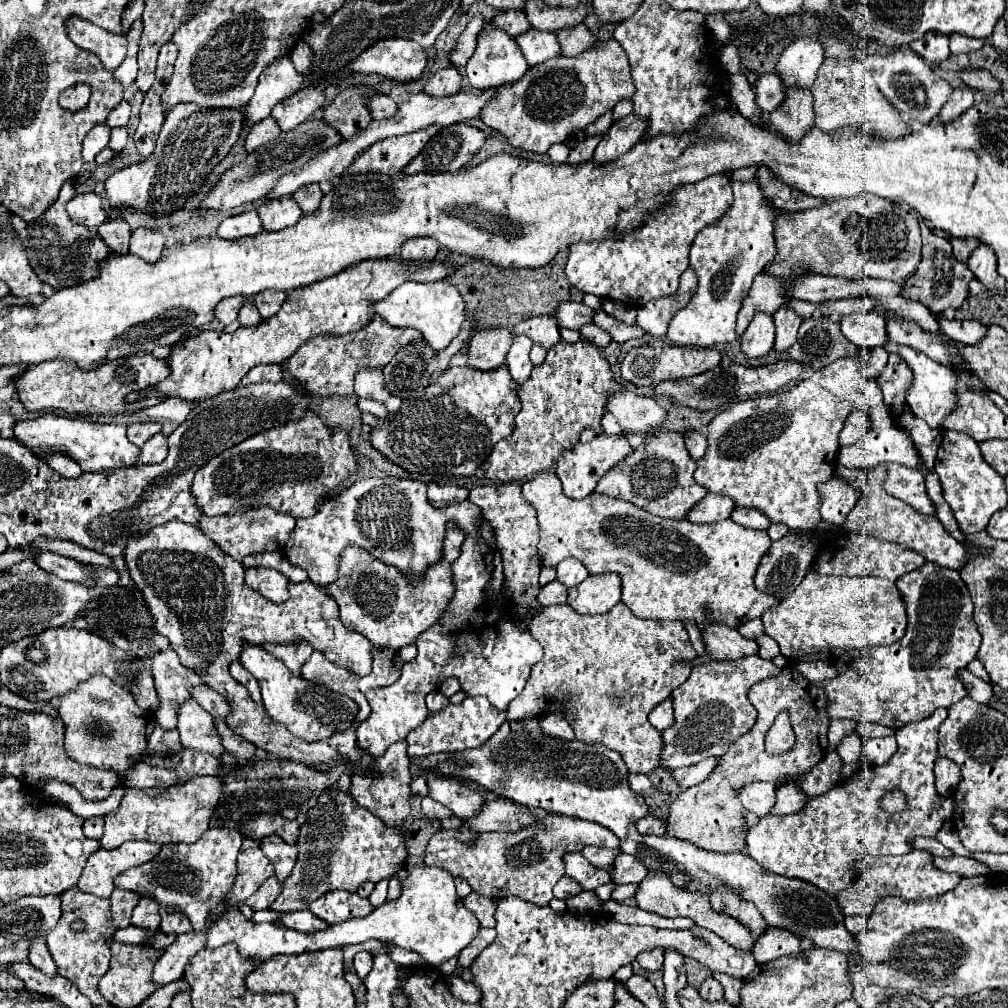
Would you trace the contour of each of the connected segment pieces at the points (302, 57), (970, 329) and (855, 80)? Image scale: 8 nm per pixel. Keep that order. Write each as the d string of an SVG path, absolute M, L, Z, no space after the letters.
M299 42L299 44L291 50L291 60L293 60L297 72L307 74L309 66L311 66L311 60L313 60L313 52L311 52L311 48L309 48L305 42Z
M937 316L937 322L941 324L941 332L945 332L945 336L963 344L977 344L987 332L987 326L975 320L947 320Z
M825 58L811 92L815 98L815 104L813 104L815 126L823 132L835 132L843 126L863 126L875 132L879 138L883 136L883 140L905 136L909 132L909 124L877 90L877 86L873 84L871 72L865 68L861 60Z

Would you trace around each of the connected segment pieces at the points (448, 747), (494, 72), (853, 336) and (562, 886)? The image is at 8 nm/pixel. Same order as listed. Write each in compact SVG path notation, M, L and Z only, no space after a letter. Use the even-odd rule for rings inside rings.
M471 696L465 698L463 704L455 706L449 704L447 708L439 712L427 712L425 724L417 726L413 732L407 734L407 754L413 756L429 756L433 752L453 752L453 750L465 750L465 748L477 748L485 744L505 722L505 712L493 708L489 700L483 696Z
M483 24L483 28L477 34L477 50L467 62L467 80L475 90L487 90L495 88L505 82L515 82L519 80L525 72L529 70L527 60L523 58L521 48L513 38L509 38L501 28L495 24ZM503 42L503 44L501 44ZM503 46L503 48L501 48ZM499 52L499 54L497 54Z
M875 310L843 316L841 332L859 348L875 348L887 342L885 318Z
M563 876L557 884L555 884L555 888L553 888L553 894L555 894L555 898L561 898L561 900L567 900L567 898L571 898L571 896L575 896L575 894L579 894L583 888L573 880L573 878L567 878L567 876Z

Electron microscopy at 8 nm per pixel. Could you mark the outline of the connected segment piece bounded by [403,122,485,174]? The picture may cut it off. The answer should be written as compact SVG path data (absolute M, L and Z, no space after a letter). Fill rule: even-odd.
M453 124L443 128L433 142L419 152L419 156L409 162L403 172L405 174L437 174L437 172L457 172L461 170L473 154L485 144L485 134L467 124Z

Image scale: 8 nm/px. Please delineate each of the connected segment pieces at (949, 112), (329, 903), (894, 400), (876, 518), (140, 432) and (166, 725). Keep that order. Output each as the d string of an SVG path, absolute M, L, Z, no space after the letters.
M967 86L955 88L953 94L949 96L949 100L945 102L945 106L941 108L939 120L941 120L941 122L949 122L949 120L957 118L957 116L963 114L967 108L971 108L973 102L975 102L975 96L973 96L973 92L971 92Z
M333 890L327 892L325 896L317 898L311 902L309 910L325 920L327 924L341 924L351 918L361 918L373 912L375 908L367 898L361 898L357 892L347 892L347 890Z
M889 354L889 362L887 362L885 370L879 376L879 388L883 390L885 406L889 408L889 416L893 418L897 428L901 428L901 430L905 430L905 426L897 418L907 408L905 392L909 390L909 384L913 380L911 374L913 372L909 372L907 364L897 354Z
M879 464L873 468L873 474L867 476L869 482L869 492L865 492L857 504L853 506L853 510L849 512L847 518L847 528L849 530L861 530L863 522L869 522L867 532L871 536L877 536L881 540L889 540L895 544L903 544L905 548L919 552L925 560L935 562L939 566L951 568L951 570L961 570L965 566L965 560L969 560L969 554L965 552L965 546L961 546L939 522L937 516L925 516L919 514L915 508L911 508L909 504L889 496L883 490L883 480L885 480L885 466Z
M139 422L139 424L131 424L127 430L127 436L133 444L143 446L151 436L155 436L157 432L161 432L161 424L157 422Z
M171 648L161 650L153 656L153 678L161 702L159 710L155 712L155 722L163 730L169 730L177 726L175 704L191 698L189 690L203 682L193 670L181 666L179 656Z

